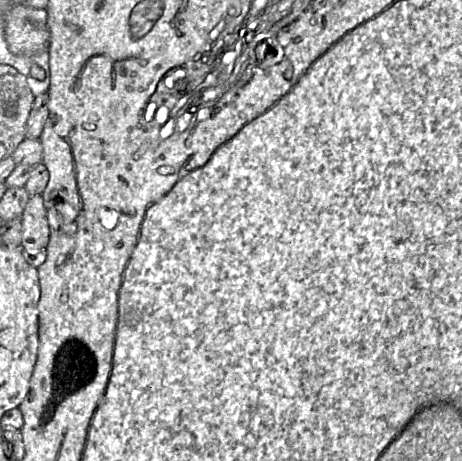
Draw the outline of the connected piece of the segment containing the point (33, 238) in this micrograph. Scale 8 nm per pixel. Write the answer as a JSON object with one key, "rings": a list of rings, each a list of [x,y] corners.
{"rings":[[[42,195],[30,196],[23,211],[22,249],[41,251],[48,247],[50,228]]]}

